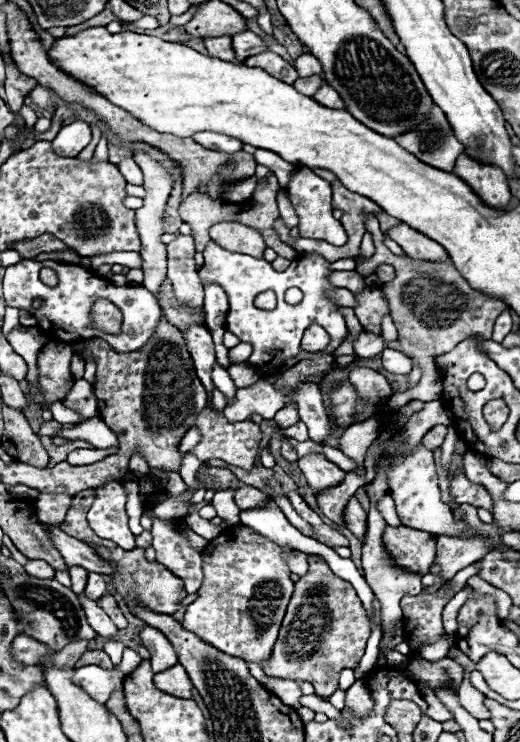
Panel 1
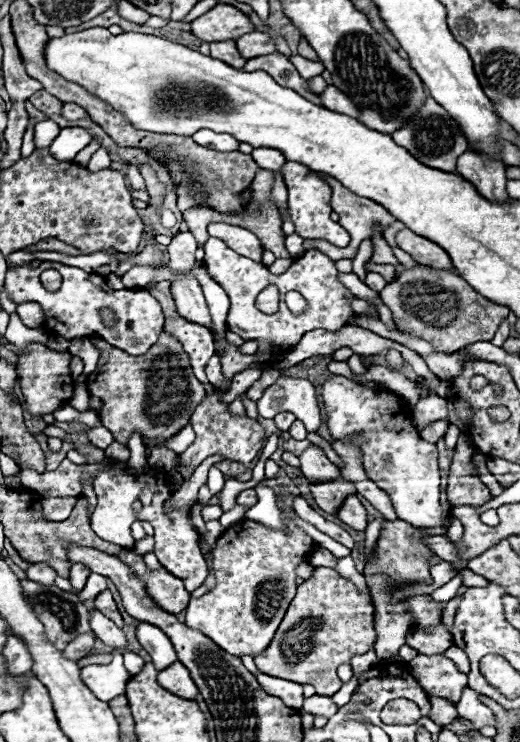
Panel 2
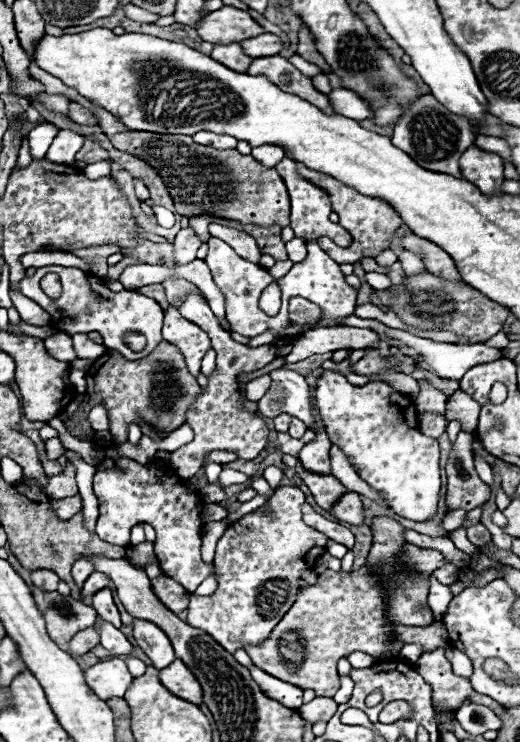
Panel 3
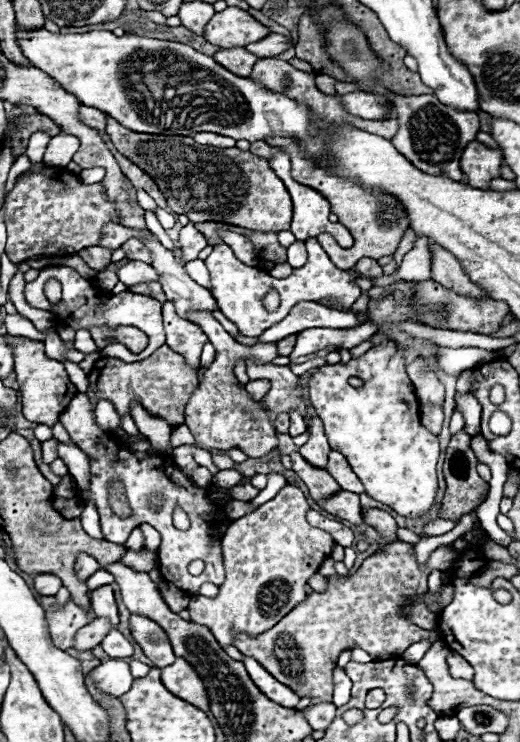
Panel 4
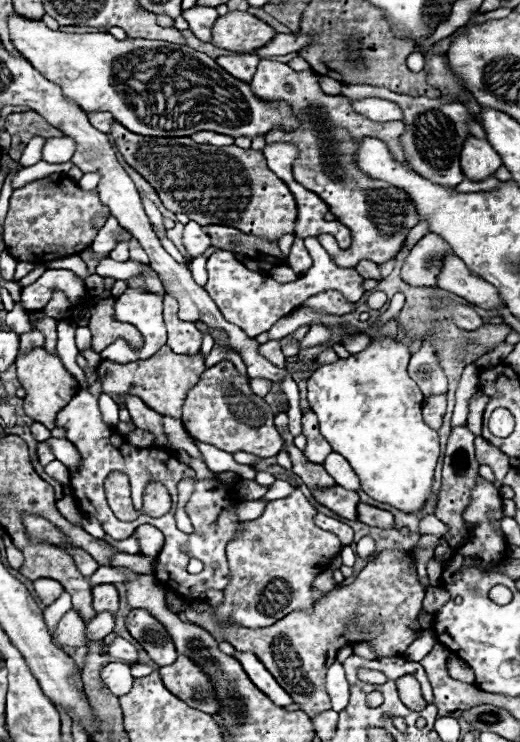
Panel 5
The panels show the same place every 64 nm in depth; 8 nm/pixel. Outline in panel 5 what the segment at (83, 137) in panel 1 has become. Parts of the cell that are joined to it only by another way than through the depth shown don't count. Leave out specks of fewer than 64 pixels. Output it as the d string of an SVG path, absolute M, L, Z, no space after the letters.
M68 136L48 138L42 148L42 160L50 162L50 164L64 164L64 162L72 160L74 150L76 150L76 144Z

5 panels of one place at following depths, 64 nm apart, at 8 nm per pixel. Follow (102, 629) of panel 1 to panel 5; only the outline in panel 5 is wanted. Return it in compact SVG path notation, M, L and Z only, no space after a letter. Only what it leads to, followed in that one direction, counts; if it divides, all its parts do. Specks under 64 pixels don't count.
M120 636L114 640L114 644L108 646L108 654L114 656L114 658L118 658L118 660L128 662L130 666L138 664L138 652L136 652L136 648L128 640L124 640Z

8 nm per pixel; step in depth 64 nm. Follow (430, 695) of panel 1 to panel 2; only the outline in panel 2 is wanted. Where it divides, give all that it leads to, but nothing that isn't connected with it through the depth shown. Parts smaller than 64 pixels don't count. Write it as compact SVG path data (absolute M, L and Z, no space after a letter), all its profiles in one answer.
M430 698L430 702L432 702L432 712L430 712L430 718L436 722L436 724L440 724L440 726L446 726L446 724L450 724L452 720L456 720L458 718L458 714L456 714L456 708L448 702L448 700L442 700L442 698Z

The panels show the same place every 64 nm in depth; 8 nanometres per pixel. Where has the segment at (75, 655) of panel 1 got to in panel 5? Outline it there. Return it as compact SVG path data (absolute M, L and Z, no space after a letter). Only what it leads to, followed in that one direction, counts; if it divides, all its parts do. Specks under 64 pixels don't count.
M100 612L96 614L90 624L86 626L86 640L102 640L104 636L108 636L114 630L114 616L108 612Z

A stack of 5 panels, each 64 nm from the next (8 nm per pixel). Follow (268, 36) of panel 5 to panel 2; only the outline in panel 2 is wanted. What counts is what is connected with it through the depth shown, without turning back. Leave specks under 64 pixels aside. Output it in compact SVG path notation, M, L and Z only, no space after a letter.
M216 4L210 12L196 18L190 26L192 32L204 42L238 40L240 36L254 32L254 24L250 22L250 18L228 4Z

